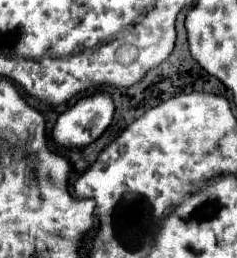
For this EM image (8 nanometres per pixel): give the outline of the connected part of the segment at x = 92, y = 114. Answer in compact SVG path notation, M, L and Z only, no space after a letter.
M107 93L79 99L59 115L51 139L59 147L87 147L109 127L113 111L115 105Z

